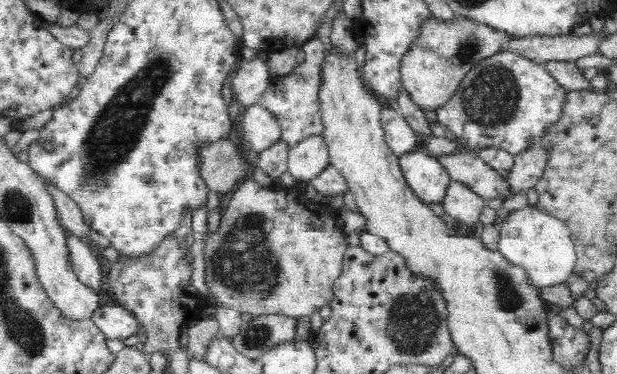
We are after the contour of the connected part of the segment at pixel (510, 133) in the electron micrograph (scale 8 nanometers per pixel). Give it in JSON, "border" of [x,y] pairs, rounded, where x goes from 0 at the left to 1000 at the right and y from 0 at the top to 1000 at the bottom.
{"border":[[[809,136],[763,182],[736,254],[707,294],[707,316],[736,353],[754,398],[771,406],[799,393],[836,414],[880,377],[909,321],[919,246],[865,160],[844,142]]]}

